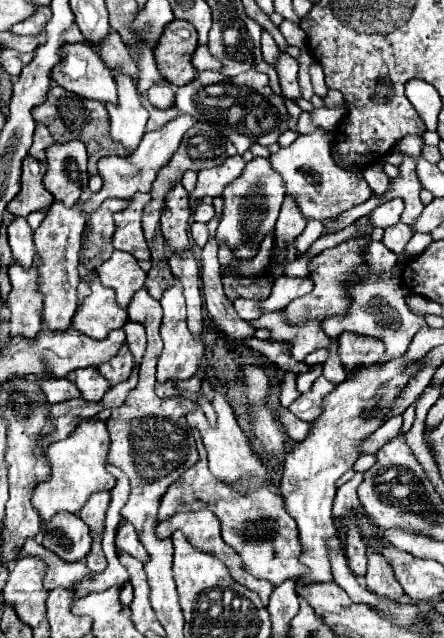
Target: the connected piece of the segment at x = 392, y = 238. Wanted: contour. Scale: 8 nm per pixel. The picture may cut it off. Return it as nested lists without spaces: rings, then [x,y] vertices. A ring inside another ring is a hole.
[[[396,223],[392,227],[388,227],[384,231],[384,239],[382,243],[388,247],[388,249],[394,249],[398,253],[398,259],[404,261],[404,247],[408,243],[408,239],[414,235],[414,229],[410,225],[404,225],[404,223]]]

